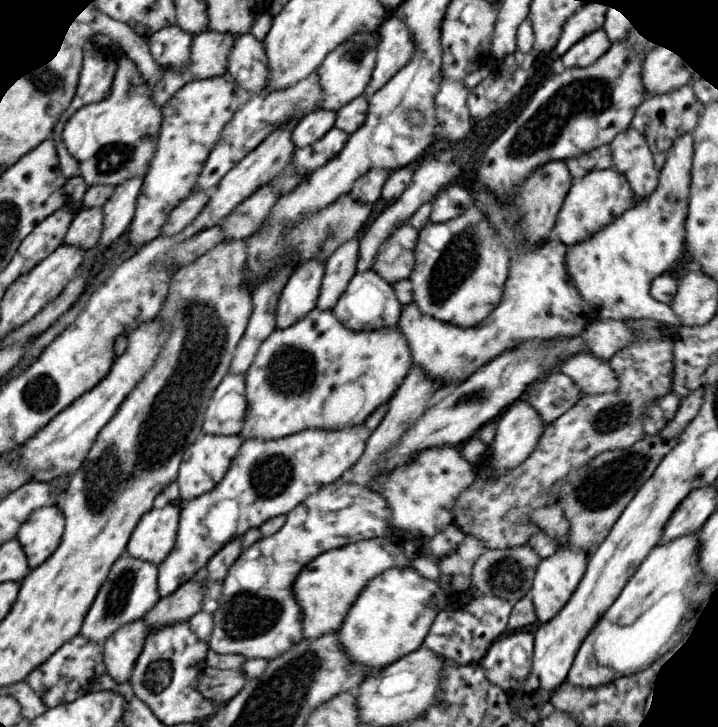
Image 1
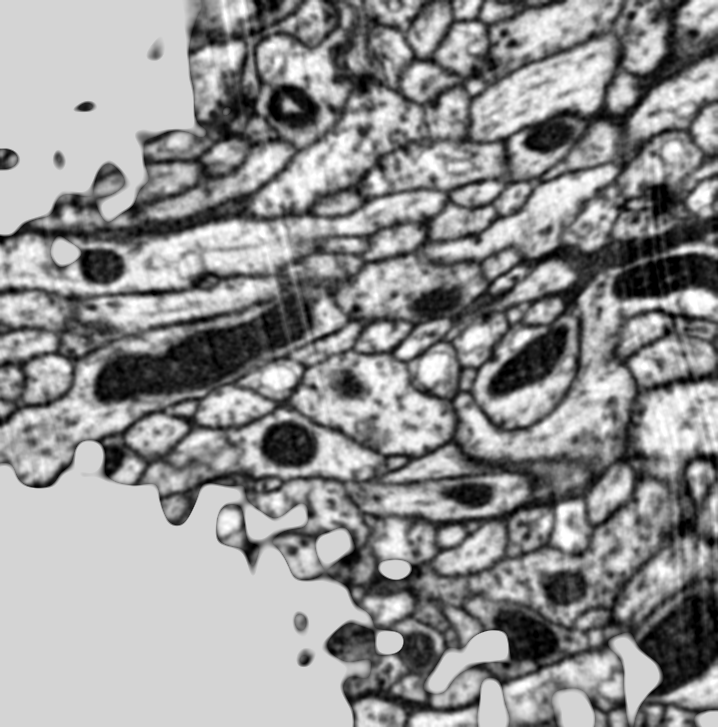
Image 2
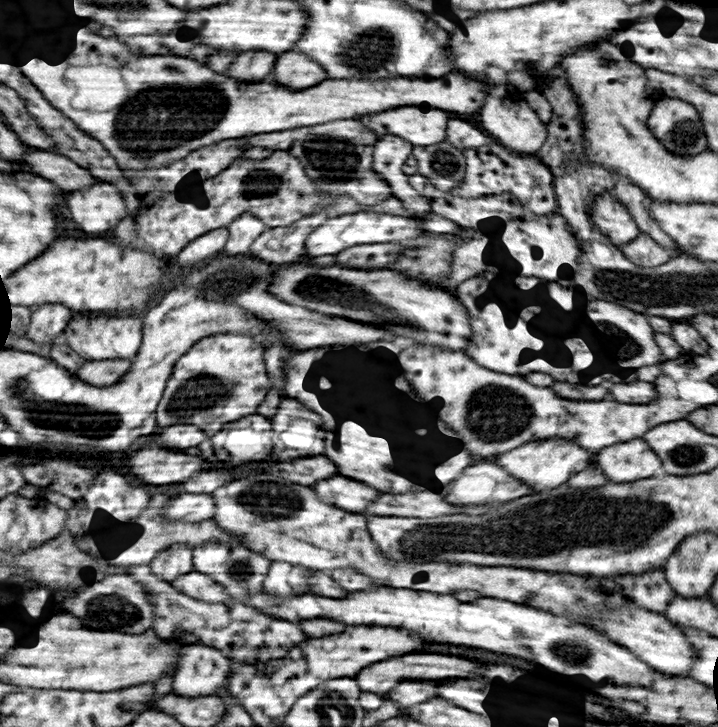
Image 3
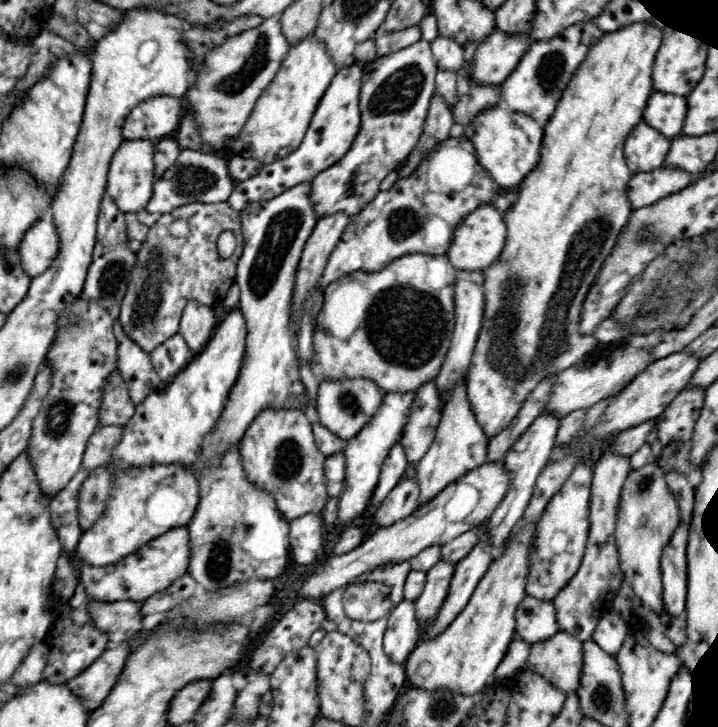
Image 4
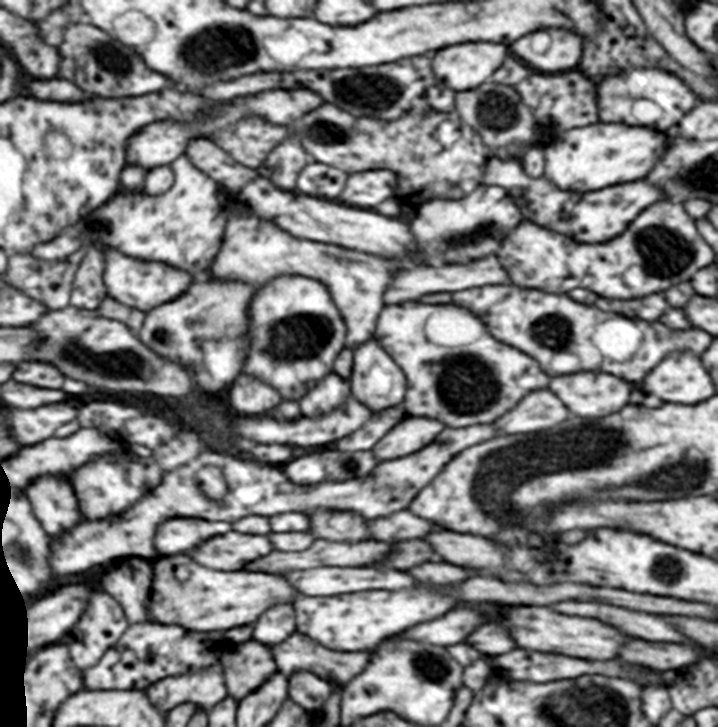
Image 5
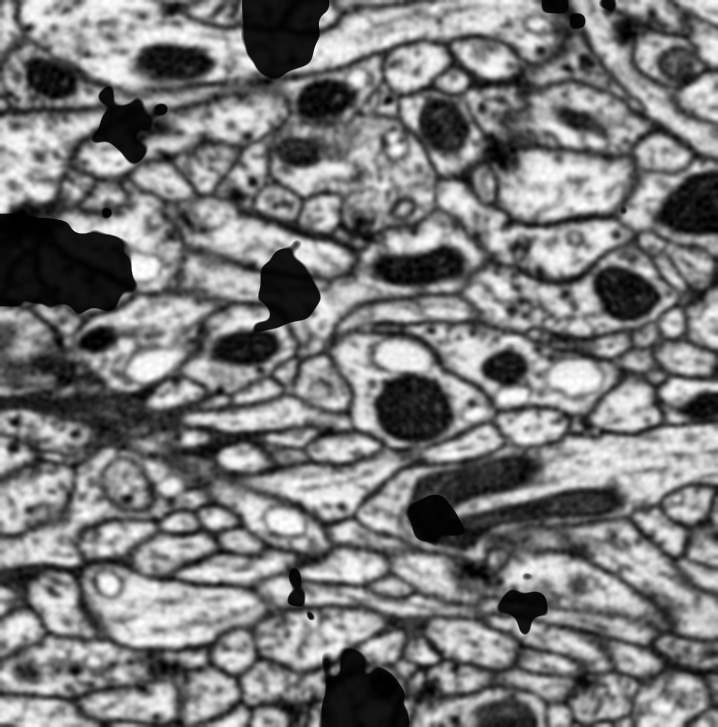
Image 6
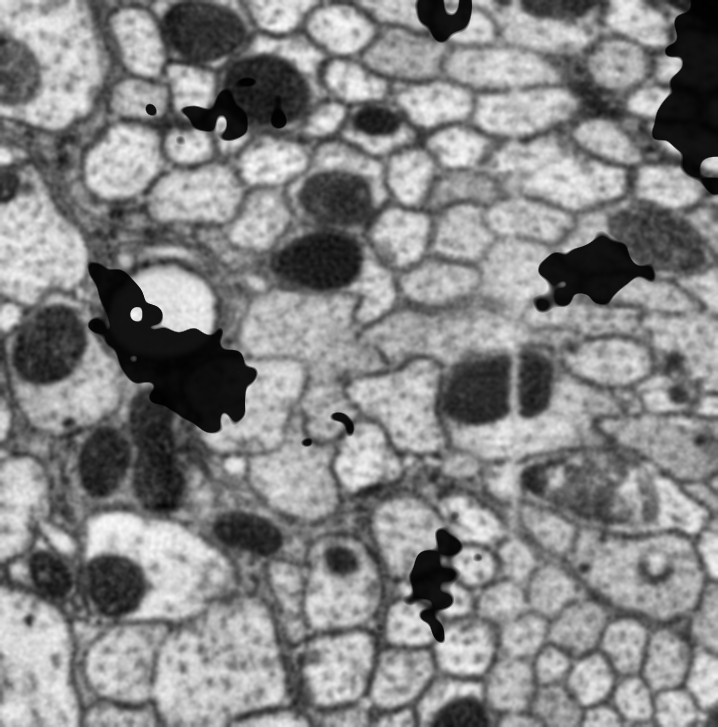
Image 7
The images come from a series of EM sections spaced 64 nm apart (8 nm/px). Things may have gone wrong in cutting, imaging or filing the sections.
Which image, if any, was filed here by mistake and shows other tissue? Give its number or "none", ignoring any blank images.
7

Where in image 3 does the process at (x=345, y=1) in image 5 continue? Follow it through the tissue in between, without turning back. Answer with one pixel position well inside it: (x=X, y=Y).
(x=298, y=71)

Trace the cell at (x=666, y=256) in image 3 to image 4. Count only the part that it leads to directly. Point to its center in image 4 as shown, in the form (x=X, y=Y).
(x=302, y=17)

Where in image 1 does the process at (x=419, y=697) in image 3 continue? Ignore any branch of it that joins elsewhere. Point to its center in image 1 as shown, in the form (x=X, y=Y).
(x=85, y=227)

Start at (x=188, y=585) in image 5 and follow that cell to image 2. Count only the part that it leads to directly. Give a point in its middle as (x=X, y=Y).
(x=571, y=81)

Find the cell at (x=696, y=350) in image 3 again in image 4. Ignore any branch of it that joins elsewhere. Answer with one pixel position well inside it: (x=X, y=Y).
(x=403, y=13)

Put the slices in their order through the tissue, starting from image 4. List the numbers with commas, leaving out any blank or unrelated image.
4, 6, 5, 1, 2, 3

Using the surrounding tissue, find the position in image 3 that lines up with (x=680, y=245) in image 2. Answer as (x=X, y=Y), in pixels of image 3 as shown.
(x=41, y=440)

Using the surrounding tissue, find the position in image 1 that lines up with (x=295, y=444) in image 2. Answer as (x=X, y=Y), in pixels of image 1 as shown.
(x=278, y=470)

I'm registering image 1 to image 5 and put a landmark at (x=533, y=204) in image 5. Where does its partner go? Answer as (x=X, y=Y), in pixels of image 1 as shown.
(x=391, y=549)

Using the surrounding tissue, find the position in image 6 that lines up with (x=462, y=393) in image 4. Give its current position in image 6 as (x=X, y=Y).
(x=381, y=475)

